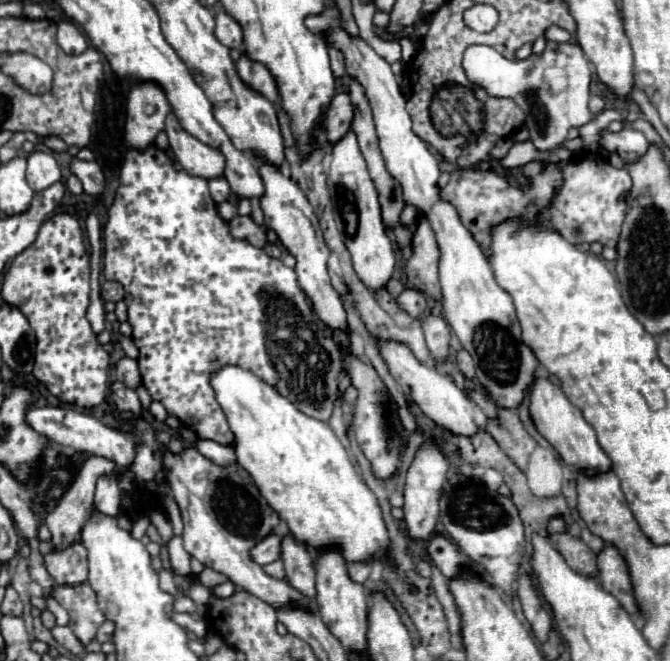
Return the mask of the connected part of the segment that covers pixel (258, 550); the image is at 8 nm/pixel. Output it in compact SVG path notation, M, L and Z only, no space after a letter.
M270 532L270 536L262 538L252 550L252 560L258 562L258 564L270 564L274 560L280 558L280 542L282 538L276 534L276 532Z

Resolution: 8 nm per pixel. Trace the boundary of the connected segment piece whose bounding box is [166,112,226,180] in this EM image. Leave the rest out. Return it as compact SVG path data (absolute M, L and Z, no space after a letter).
M170 112L166 118L166 134L170 140L170 148L180 162L180 166L190 172L190 176L200 176L206 180L220 178L224 174L224 156L220 150L210 148L198 138L190 136L178 122L178 118Z

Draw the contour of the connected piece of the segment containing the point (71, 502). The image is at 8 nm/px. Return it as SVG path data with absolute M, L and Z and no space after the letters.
M88 456L86 462L82 464L74 484L68 488L68 492L62 496L62 500L54 506L54 510L46 516L46 524L52 532L52 546L62 550L62 548L68 548L70 544L74 544L80 536L80 530L82 526L86 524L88 520L88 514L90 514L90 508L92 508L92 500L94 500L94 486L96 486L96 480L100 474L112 474L112 472L120 472L122 468L116 466L112 460L106 460L106 458L98 458L98 456Z

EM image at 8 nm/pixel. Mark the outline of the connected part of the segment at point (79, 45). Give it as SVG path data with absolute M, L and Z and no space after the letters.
M58 22L58 44L66 54L82 54L88 48L84 34L76 28L74 22Z

